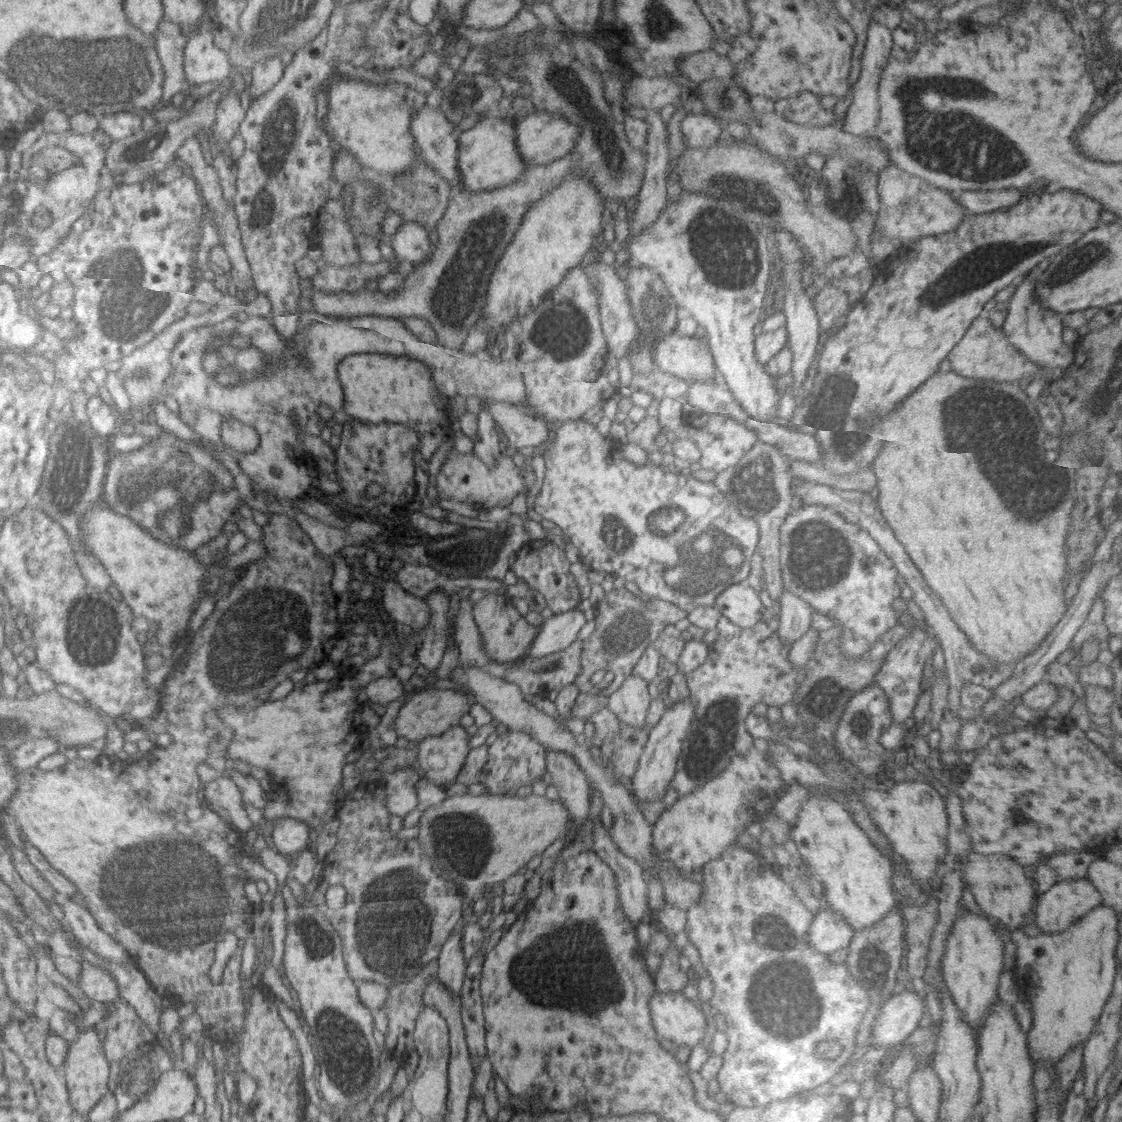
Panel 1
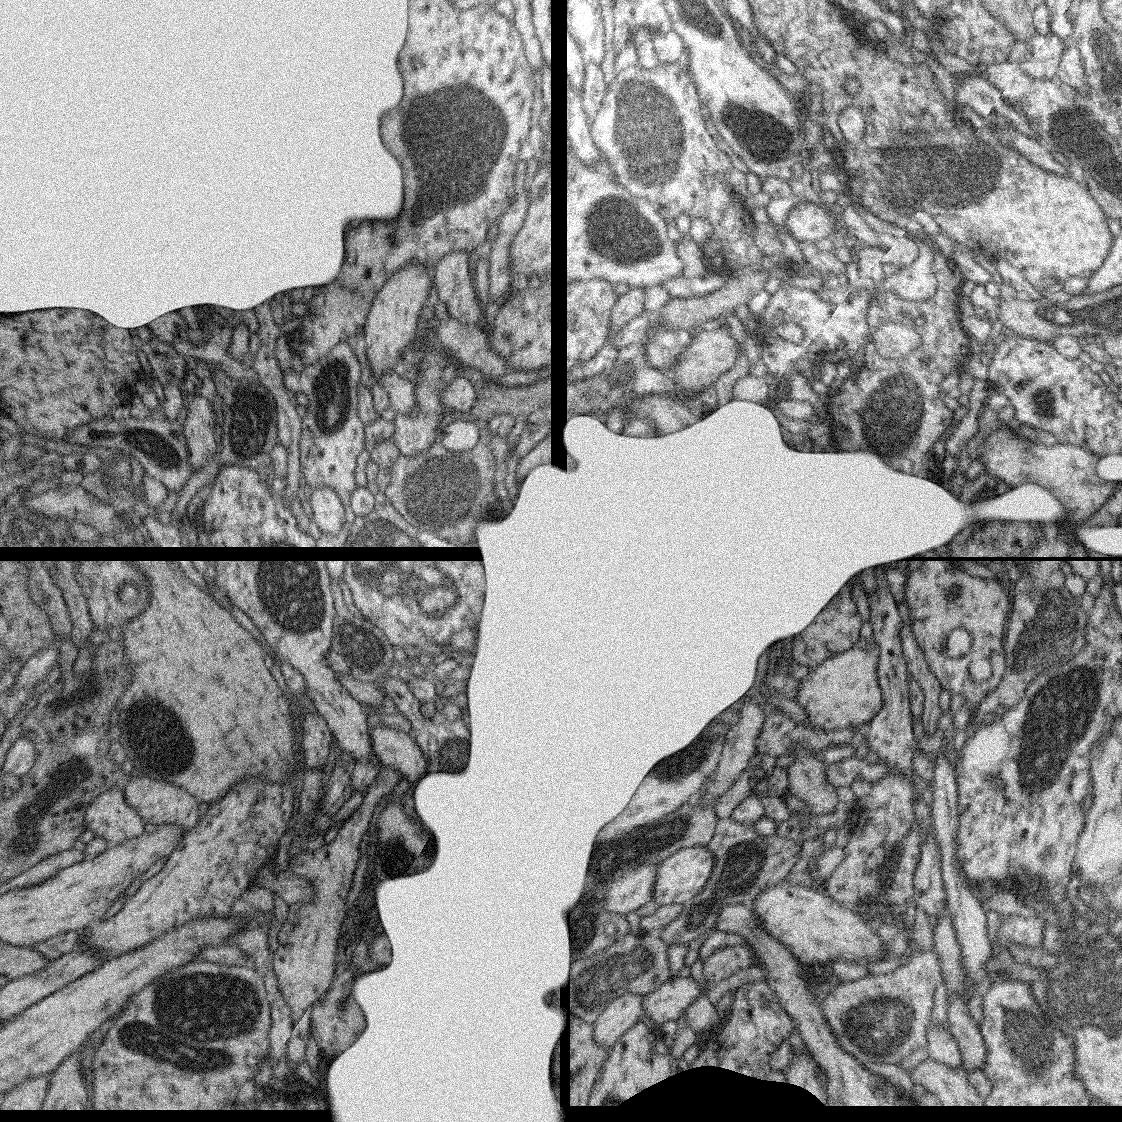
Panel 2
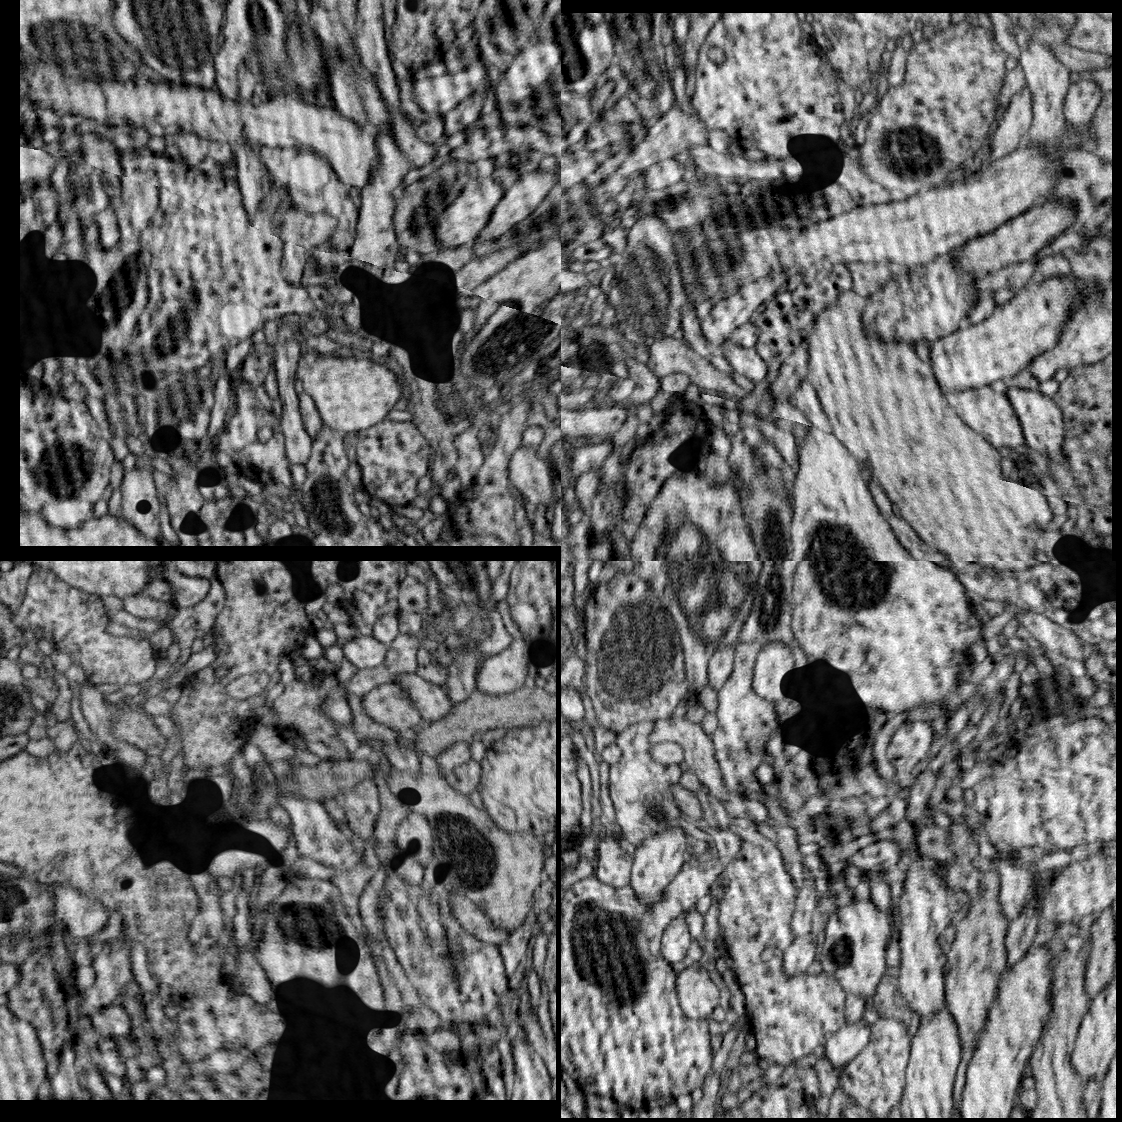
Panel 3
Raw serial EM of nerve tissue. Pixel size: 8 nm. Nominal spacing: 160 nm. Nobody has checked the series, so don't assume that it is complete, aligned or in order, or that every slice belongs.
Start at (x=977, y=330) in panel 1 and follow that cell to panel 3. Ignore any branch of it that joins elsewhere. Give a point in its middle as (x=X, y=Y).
(x=990, y=413)

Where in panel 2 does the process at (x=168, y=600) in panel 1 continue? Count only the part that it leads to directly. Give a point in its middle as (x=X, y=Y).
(x=1071, y=480)

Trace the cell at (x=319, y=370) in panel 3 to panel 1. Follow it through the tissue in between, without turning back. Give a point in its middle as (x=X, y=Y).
(x=376, y=390)

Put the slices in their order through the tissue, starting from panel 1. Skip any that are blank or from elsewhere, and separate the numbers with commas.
1, 2, 3

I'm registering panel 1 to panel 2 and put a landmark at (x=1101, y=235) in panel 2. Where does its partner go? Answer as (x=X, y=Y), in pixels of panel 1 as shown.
(x=13, y=810)

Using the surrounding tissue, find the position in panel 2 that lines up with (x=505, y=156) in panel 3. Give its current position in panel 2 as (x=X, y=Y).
(x=659, y=918)

